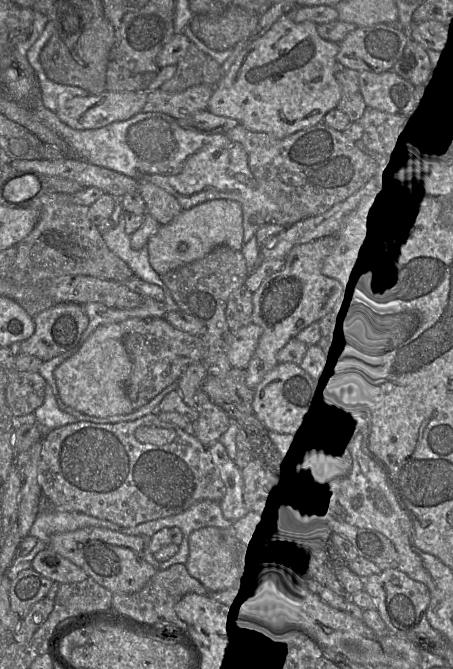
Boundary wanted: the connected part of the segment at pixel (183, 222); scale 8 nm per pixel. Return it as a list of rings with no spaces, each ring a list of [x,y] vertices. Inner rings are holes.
[[[214,199],[182,210],[171,222],[161,225],[148,243],[148,255],[152,268],[164,275],[182,265],[200,260],[214,248],[225,245],[241,251],[243,242],[243,210],[239,202]]]

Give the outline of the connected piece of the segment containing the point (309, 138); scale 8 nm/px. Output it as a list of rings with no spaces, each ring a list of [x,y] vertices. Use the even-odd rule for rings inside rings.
[[[324,122],[297,131],[282,139],[277,139],[264,132],[251,131],[240,124],[230,129],[226,134],[231,140],[244,147],[253,176],[261,189],[279,206],[278,211],[269,213],[265,217],[259,214],[252,215],[250,222],[257,227],[264,224],[289,227],[307,217],[323,214],[365,185],[376,166],[373,156],[359,148],[343,132],[330,128]]]

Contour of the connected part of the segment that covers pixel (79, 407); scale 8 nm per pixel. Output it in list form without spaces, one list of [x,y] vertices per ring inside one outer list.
[[[106,324],[99,326],[74,355],[55,368],[54,378],[65,405],[89,416],[106,418],[135,411],[125,391],[131,370],[120,324]]]

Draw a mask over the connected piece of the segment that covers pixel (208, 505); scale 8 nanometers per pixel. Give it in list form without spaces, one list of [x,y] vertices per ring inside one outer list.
[[[204,500],[178,515],[145,522],[131,528],[121,527],[120,530],[112,531],[151,538],[159,530],[173,527],[181,529],[182,543],[179,546],[179,551],[173,557],[157,563],[158,570],[166,570],[174,564],[186,564],[189,555],[189,538],[193,531],[204,527],[228,529],[233,527],[233,522],[223,516],[220,502]]]

